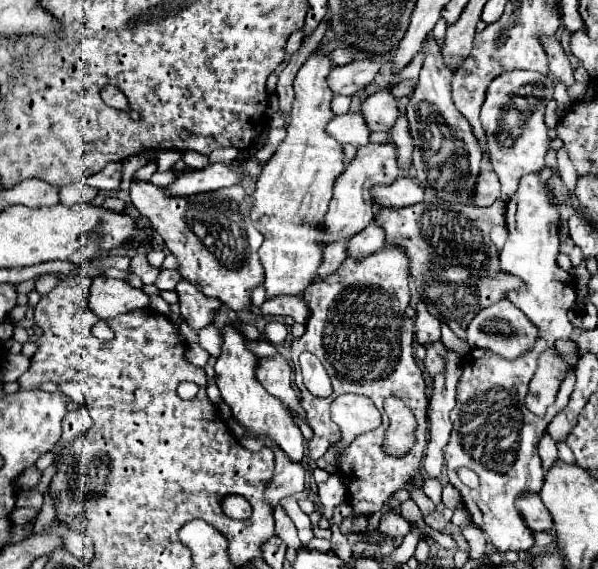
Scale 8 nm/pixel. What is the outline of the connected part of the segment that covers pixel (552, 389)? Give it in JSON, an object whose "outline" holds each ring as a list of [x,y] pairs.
{"outline":[[[547,348],[543,356],[539,356],[539,368],[529,384],[527,404],[531,410],[537,410],[537,404],[543,404],[543,398],[555,396],[559,384],[565,378],[565,362],[559,358],[555,348]]]}

